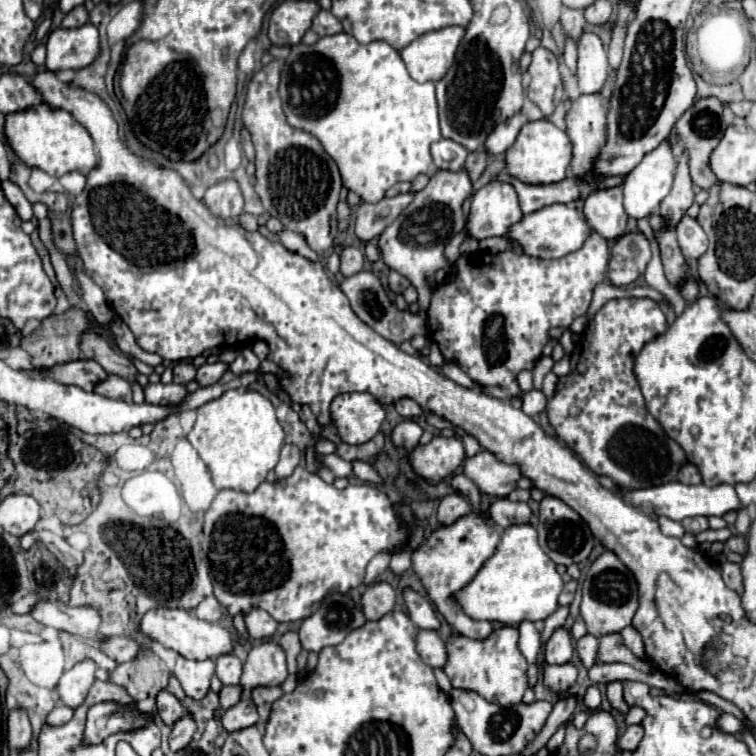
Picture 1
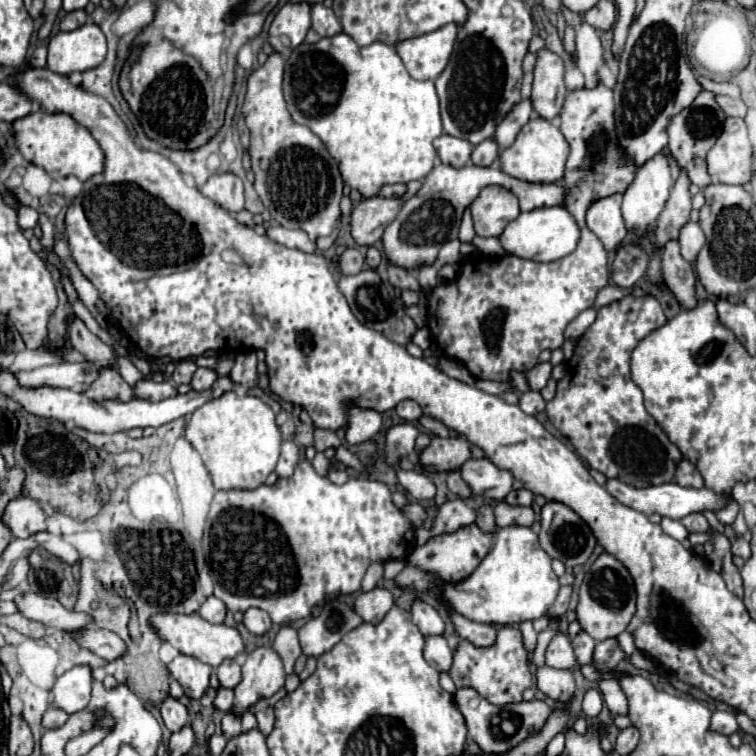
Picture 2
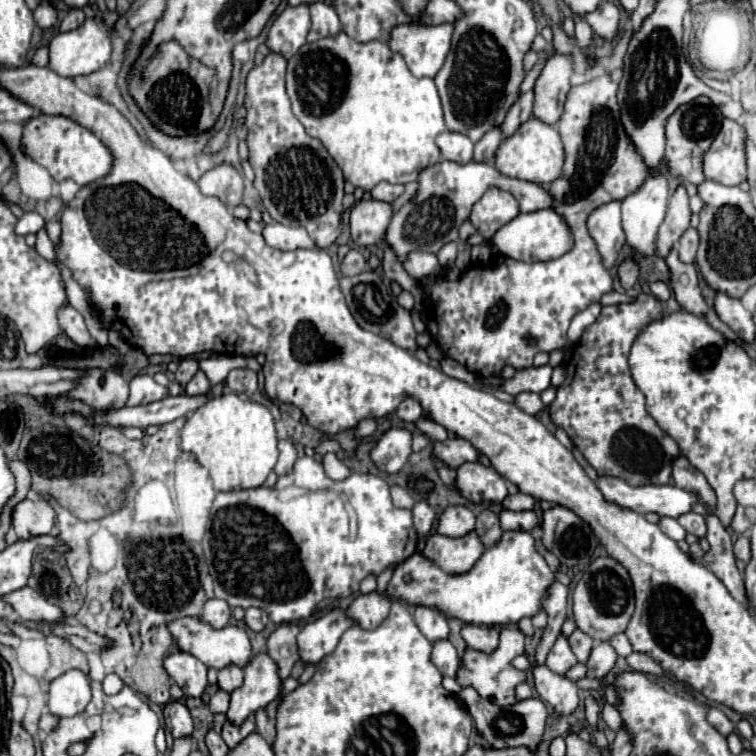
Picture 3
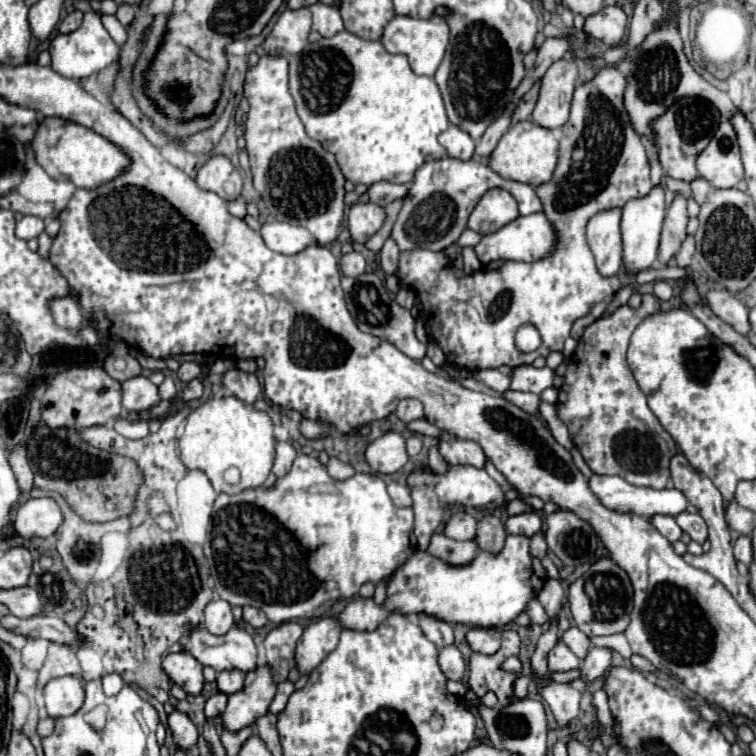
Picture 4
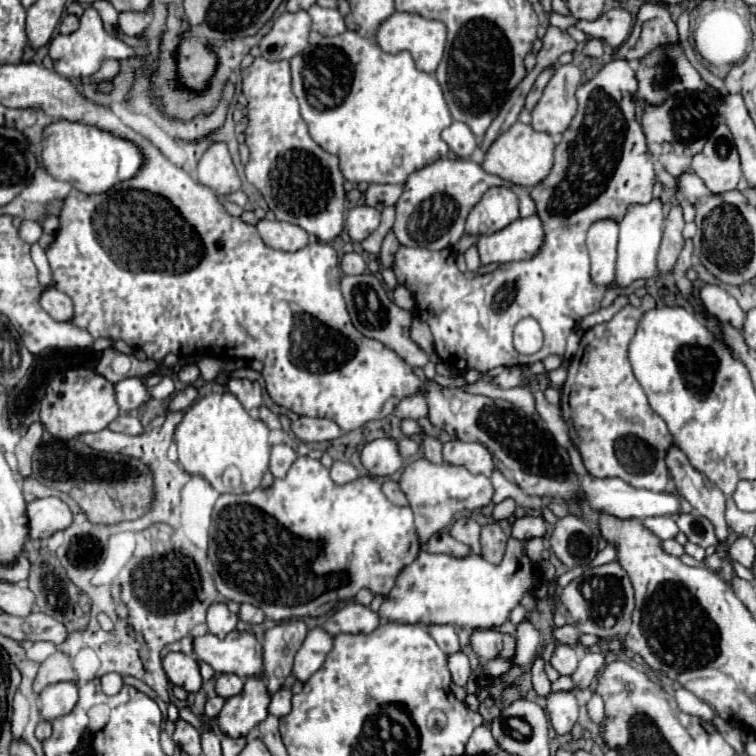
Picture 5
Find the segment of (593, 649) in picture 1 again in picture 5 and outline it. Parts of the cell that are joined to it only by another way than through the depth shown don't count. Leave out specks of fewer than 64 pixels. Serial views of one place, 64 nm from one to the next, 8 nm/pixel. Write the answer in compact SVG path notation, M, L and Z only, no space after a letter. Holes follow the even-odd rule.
M562 626L562 628L554 628L552 632L554 640L556 642L562 642L566 646L572 646L572 648L580 648L580 632L574 628L574 626Z

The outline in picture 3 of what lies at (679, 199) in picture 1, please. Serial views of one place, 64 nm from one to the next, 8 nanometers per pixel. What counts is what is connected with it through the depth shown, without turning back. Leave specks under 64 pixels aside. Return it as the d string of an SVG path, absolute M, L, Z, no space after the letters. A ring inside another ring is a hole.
M680 184L668 202L668 212L666 212L664 222L660 224L658 238L656 238L656 250L662 258L668 256L670 248L680 240L680 236L690 226L690 214L692 212L688 206L686 188Z

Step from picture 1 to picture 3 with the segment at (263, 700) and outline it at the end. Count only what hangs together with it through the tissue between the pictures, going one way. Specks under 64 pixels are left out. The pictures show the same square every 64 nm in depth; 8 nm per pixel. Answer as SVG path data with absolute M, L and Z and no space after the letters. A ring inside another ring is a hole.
M280 696L276 700L272 700L272 704L268 704L268 708L260 708L260 712L256 712L256 732L262 734L264 740L268 740L268 744L272 744L274 736L276 736L274 724L276 724L276 706L278 706L278 700L280 700Z

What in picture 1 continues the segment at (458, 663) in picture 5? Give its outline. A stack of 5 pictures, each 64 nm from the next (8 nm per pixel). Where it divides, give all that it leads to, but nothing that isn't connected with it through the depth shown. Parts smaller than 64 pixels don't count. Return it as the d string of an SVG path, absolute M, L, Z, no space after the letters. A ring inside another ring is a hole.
M418 630L416 652L420 652L420 658L432 668L442 668L448 658L446 644L440 640L440 636L434 630Z

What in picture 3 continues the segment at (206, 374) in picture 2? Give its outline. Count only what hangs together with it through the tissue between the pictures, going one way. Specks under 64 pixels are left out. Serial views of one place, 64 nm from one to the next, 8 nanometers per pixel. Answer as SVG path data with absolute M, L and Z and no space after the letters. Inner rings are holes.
M202 370L196 372L196 376L186 384L186 394L206 394L210 388L210 380Z

